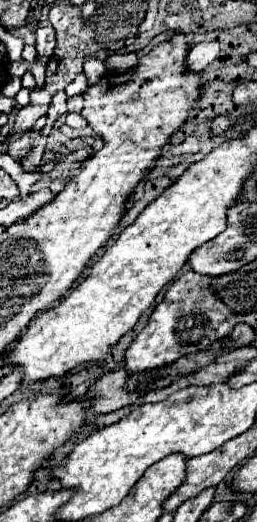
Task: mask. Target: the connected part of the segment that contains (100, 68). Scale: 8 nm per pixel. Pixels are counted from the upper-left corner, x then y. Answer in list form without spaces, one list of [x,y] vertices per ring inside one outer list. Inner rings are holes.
[[[91,57],[91,59],[87,59],[85,61],[85,75],[87,75],[87,83],[89,85],[95,85],[103,75],[105,75],[105,63],[101,61],[101,59],[95,59],[95,57]]]

